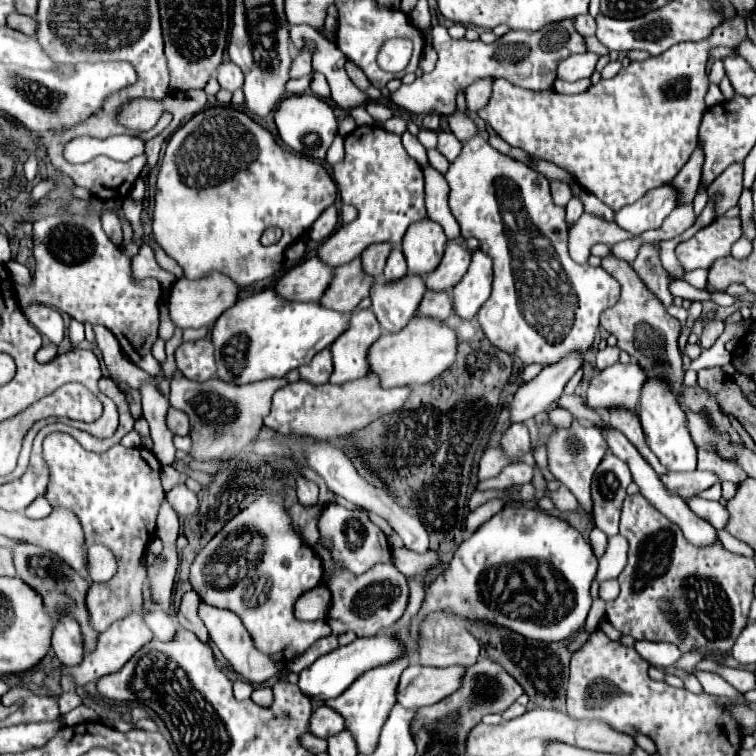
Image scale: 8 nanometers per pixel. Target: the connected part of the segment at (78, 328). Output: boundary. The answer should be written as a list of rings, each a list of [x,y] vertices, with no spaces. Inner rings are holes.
[[[72,320],[72,324],[70,324],[70,330],[68,330],[68,336],[70,336],[72,344],[80,344],[80,342],[84,340],[84,326],[82,326],[82,322],[78,322],[78,320]]]

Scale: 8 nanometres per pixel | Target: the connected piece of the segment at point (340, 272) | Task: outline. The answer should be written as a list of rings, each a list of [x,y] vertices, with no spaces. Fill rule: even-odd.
[[[354,258],[352,262],[336,268],[336,280],[332,280],[332,288],[324,292],[322,304],[328,308],[336,308],[338,312],[352,312],[362,298],[370,296],[370,288],[378,282],[378,278],[368,276],[362,268],[362,260]]]

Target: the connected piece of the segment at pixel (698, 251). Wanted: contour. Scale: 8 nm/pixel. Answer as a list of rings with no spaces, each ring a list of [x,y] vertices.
[[[716,218],[710,226],[696,232],[690,240],[680,242],[676,258],[684,270],[708,270],[714,260],[726,258],[732,244],[740,238],[740,218]]]

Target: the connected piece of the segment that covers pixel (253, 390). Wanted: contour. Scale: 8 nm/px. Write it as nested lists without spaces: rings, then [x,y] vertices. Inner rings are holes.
[[[174,372],[170,386],[170,406],[188,414],[192,424],[192,456],[196,460],[222,458],[230,460],[238,456],[262,428],[262,418],[268,414],[272,394],[286,386],[286,380],[272,378],[254,384],[228,384],[212,378],[206,382],[192,382],[180,372]]]

